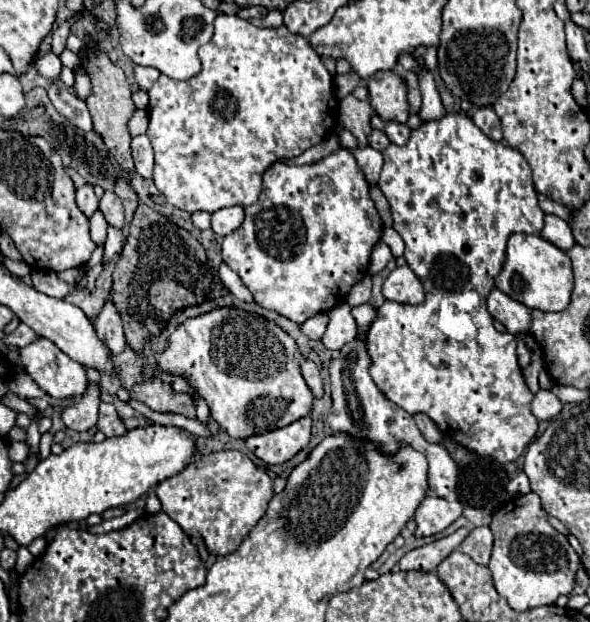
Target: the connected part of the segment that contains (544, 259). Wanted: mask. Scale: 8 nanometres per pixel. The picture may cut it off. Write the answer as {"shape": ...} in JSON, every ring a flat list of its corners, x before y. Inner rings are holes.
{"shape":[[514,233,508,239,506,263,496,279,496,289,500,289,508,297,524,303,530,309,562,311,570,303,572,287,574,287,572,263,562,249,548,243,540,235]]}

